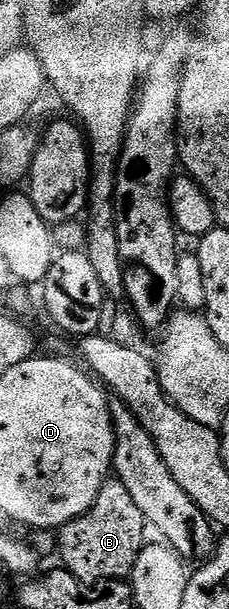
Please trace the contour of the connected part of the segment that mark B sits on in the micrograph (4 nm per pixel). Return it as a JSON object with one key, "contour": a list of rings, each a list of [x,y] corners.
{"contour":[[[115,478],[106,479],[91,507],[59,530],[55,544],[59,552],[61,548],[60,563],[75,578],[88,584],[128,577],[146,543],[145,528],[143,510],[135,506],[127,486]]]}

